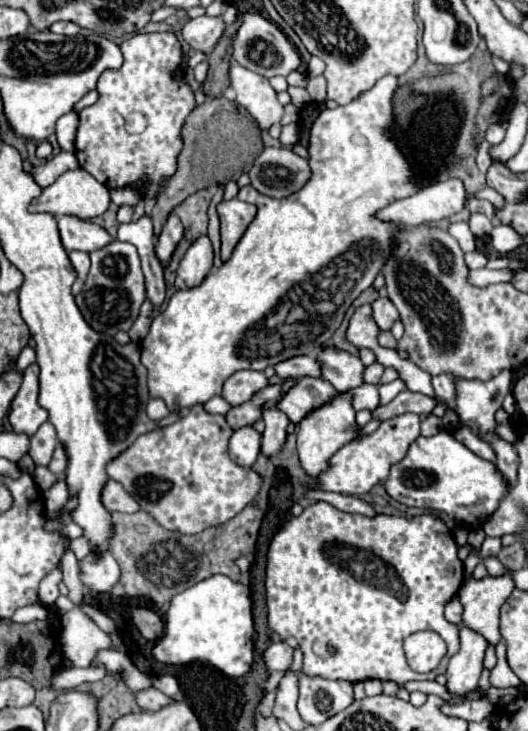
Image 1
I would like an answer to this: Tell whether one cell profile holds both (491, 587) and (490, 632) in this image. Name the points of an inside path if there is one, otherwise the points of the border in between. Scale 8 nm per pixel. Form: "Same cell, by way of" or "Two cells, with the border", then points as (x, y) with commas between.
Same cell, by way of (490, 610)

